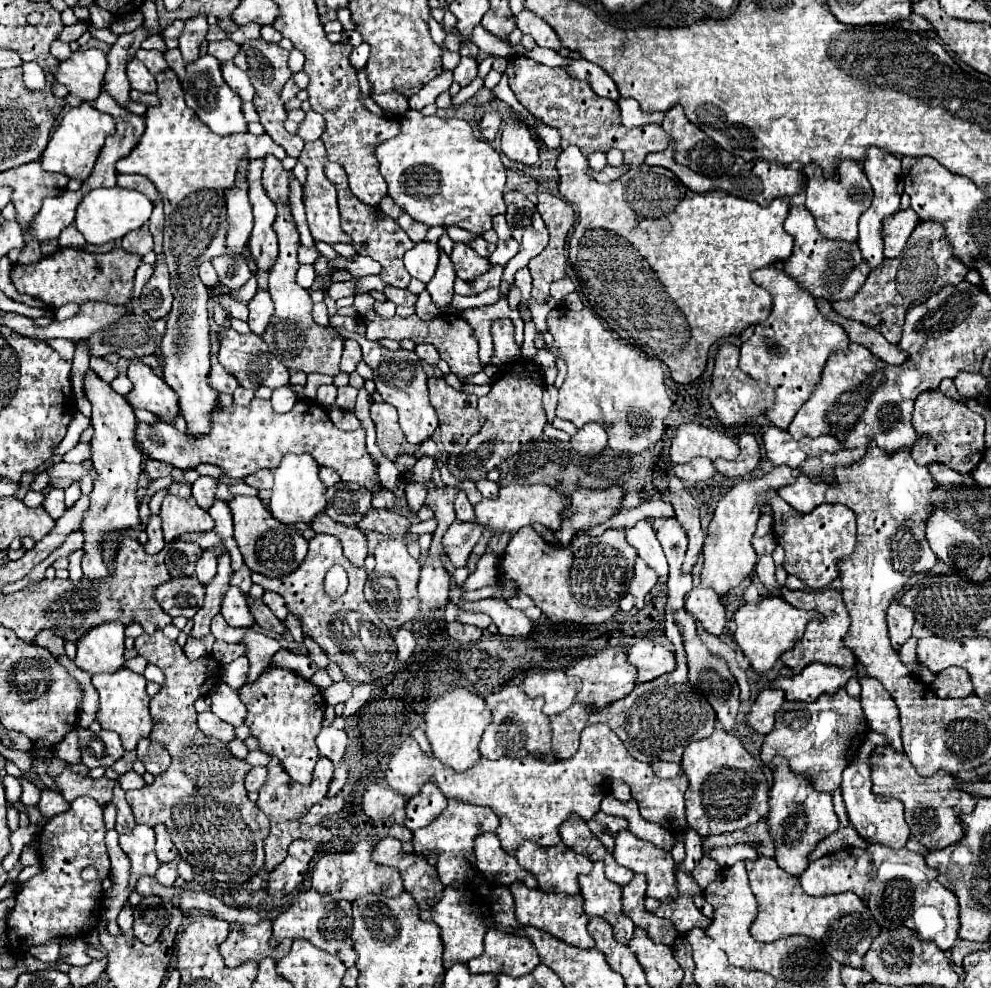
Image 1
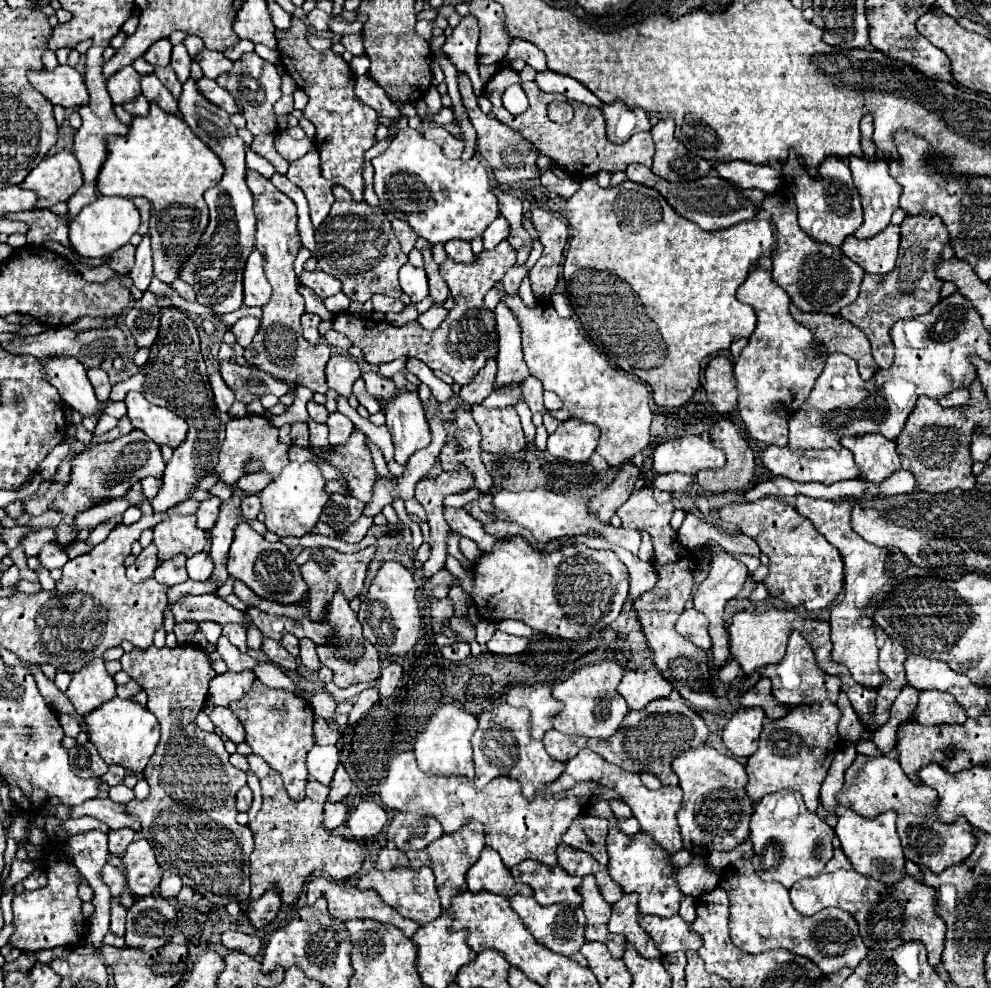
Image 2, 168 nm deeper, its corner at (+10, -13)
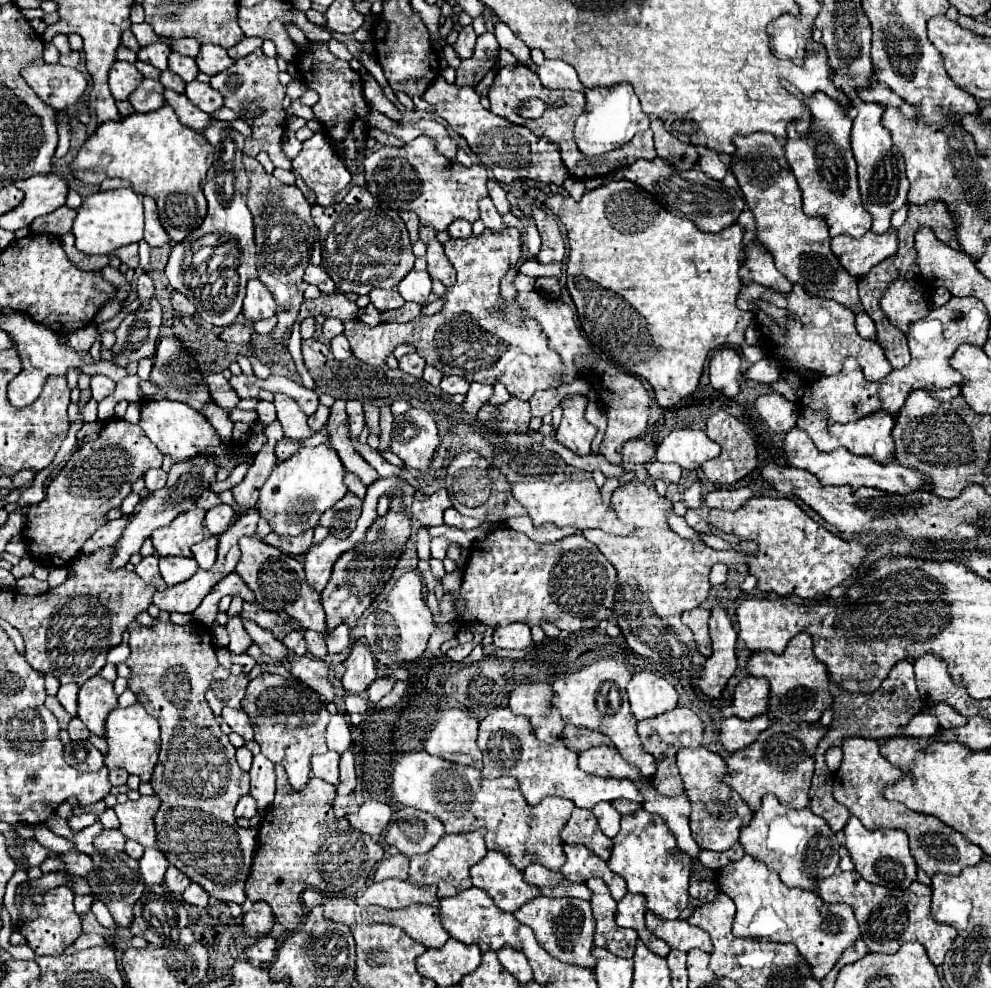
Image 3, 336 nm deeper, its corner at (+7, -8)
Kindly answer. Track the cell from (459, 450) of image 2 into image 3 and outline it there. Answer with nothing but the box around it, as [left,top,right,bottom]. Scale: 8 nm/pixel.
[445,451,525,521]

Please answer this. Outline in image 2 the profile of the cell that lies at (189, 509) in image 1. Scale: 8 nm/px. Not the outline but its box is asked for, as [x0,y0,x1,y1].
[154,514,206,560]

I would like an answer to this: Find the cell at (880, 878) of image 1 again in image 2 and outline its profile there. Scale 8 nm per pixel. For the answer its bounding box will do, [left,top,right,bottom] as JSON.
[790,870,946,966]

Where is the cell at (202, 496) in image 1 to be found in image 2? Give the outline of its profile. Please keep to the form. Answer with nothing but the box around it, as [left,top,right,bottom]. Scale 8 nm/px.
[196,496,220,530]

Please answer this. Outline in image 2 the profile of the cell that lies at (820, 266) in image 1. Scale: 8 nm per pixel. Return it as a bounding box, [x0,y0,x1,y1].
[762,188,864,314]

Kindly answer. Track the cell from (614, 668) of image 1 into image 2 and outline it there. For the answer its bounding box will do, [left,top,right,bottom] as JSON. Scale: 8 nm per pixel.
[552,660,628,740]

